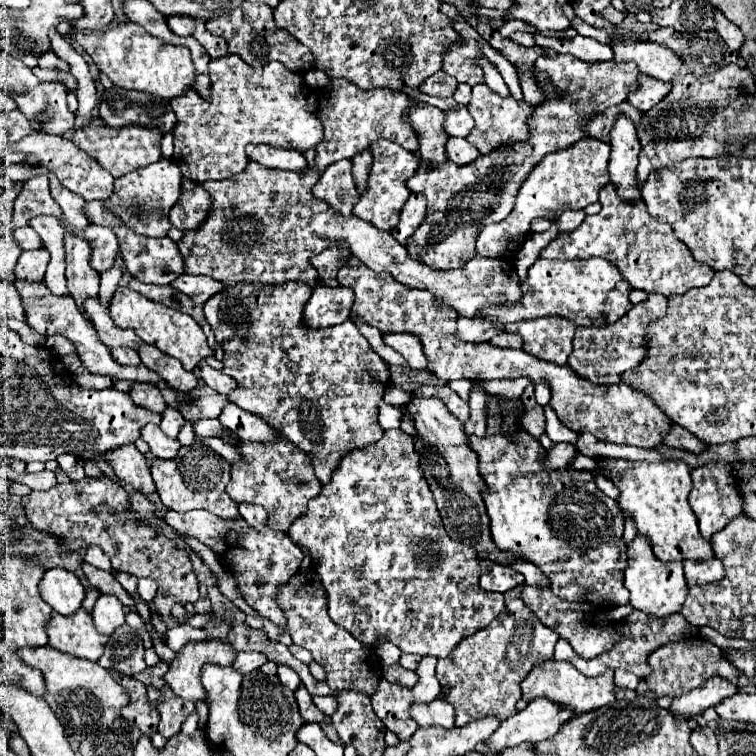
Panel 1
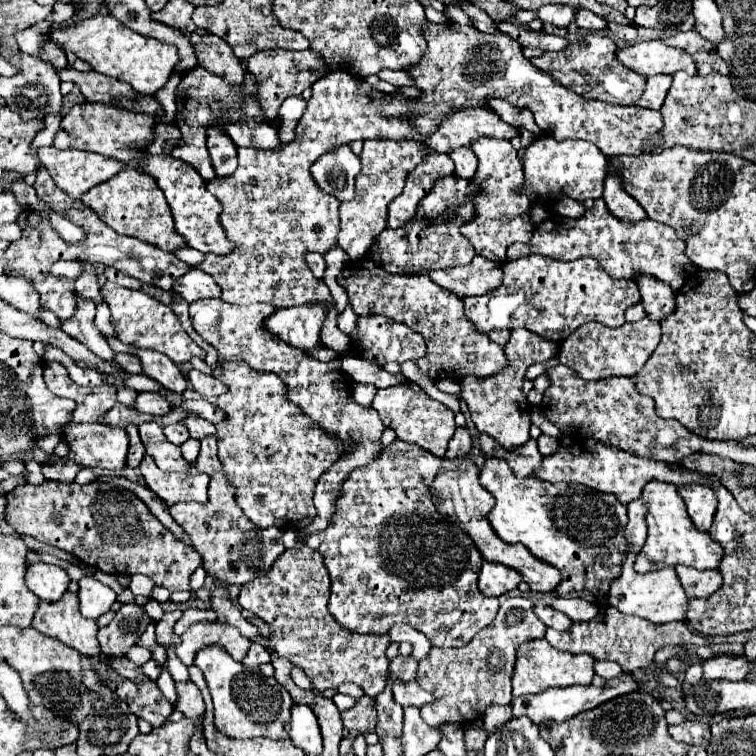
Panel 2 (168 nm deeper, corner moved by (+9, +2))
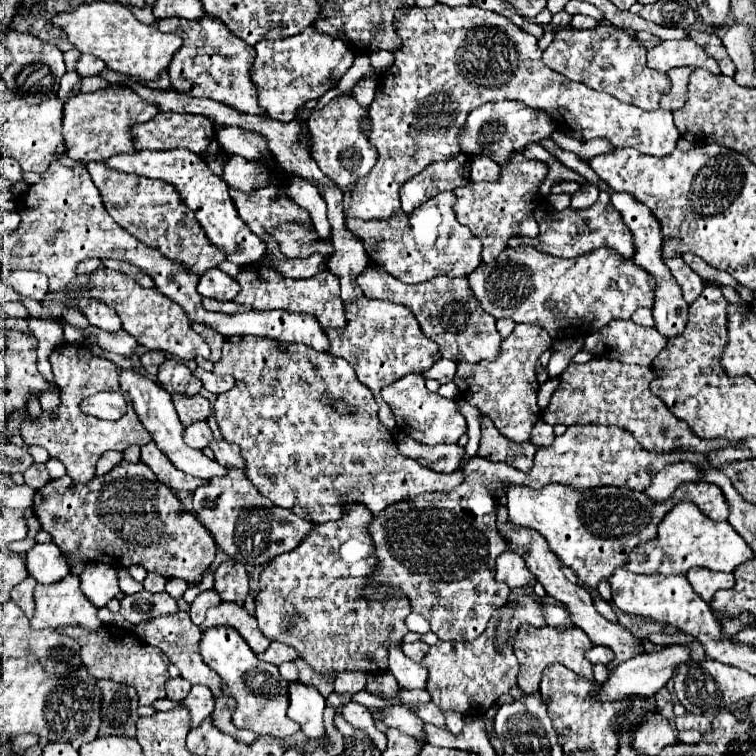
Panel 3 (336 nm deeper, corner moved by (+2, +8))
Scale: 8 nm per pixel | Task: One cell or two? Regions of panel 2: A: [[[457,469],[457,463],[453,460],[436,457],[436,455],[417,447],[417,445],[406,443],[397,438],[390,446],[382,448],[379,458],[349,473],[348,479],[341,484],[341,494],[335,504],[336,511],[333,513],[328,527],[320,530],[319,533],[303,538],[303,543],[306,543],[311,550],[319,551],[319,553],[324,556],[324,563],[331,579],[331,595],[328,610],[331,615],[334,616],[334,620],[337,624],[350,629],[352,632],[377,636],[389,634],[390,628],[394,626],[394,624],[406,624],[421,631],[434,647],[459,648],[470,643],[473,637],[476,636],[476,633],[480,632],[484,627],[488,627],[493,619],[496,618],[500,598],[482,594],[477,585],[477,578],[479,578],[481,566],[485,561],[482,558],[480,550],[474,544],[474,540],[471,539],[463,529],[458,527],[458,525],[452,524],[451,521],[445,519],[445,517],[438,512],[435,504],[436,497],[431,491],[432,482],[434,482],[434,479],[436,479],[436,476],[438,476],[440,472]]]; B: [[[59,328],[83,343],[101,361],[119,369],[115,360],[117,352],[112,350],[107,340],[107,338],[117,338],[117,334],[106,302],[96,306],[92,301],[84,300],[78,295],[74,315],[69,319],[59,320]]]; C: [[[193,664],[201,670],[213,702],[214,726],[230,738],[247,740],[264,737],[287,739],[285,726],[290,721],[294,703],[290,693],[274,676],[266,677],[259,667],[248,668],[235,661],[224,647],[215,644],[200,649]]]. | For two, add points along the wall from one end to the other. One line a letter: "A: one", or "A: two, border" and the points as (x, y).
A: one
B: two, border (97, 306), (94, 324), (106, 338)
C: one

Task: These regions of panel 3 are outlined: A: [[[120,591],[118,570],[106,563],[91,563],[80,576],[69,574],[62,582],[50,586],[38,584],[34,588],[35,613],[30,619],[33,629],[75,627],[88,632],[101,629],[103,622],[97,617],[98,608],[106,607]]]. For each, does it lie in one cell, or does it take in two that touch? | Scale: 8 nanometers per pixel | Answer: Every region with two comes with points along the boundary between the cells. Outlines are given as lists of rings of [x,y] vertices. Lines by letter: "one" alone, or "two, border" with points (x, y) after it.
A: two, border (80, 576), (79, 588), (81, 592), (98, 607)

